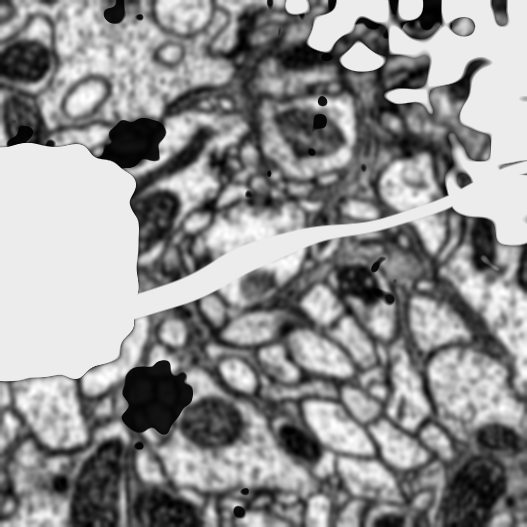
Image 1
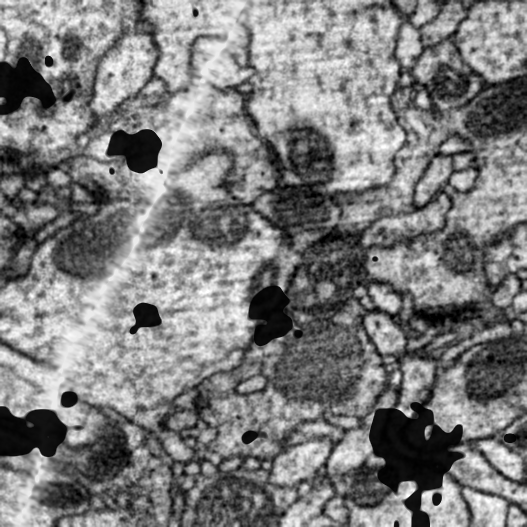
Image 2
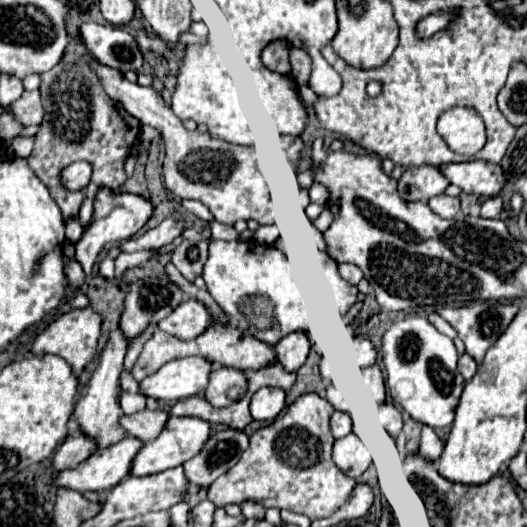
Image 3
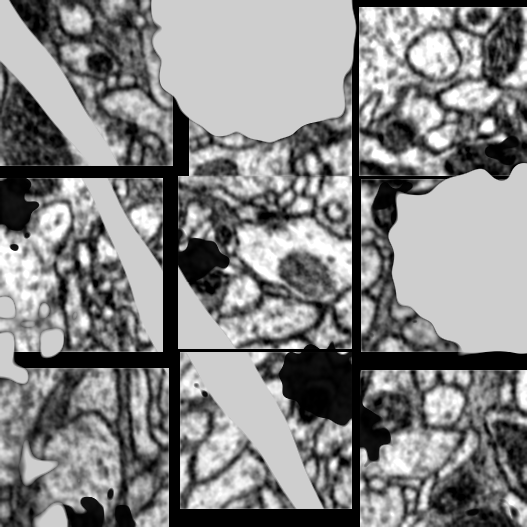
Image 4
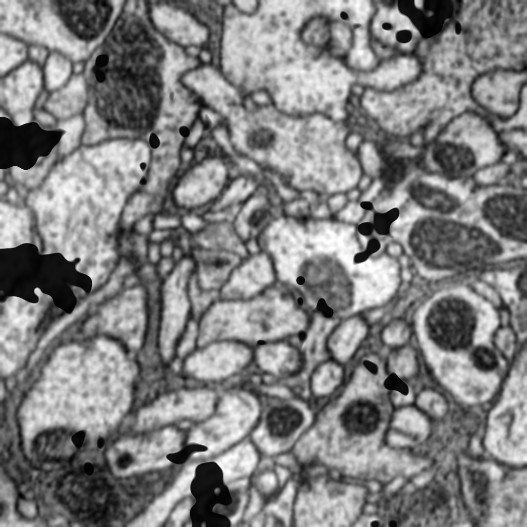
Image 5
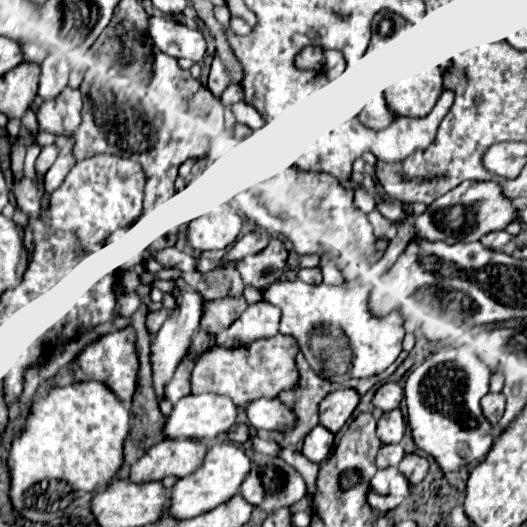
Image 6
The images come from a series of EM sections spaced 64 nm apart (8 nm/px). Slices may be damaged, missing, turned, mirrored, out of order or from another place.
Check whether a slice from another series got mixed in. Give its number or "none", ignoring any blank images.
2

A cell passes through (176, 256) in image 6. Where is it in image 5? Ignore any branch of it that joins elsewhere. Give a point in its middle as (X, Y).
(194, 223)

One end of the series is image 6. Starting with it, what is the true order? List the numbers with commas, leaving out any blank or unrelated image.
6, 5, 4, 3, 1

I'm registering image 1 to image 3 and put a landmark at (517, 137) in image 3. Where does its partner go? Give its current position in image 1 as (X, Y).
(31, 101)

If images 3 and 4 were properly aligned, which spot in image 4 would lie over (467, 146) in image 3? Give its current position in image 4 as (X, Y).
(444, 74)

